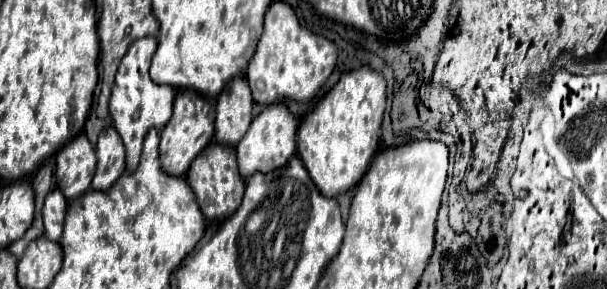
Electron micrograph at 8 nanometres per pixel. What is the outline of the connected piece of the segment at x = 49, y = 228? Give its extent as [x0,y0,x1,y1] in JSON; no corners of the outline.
[43,189,67,241]

